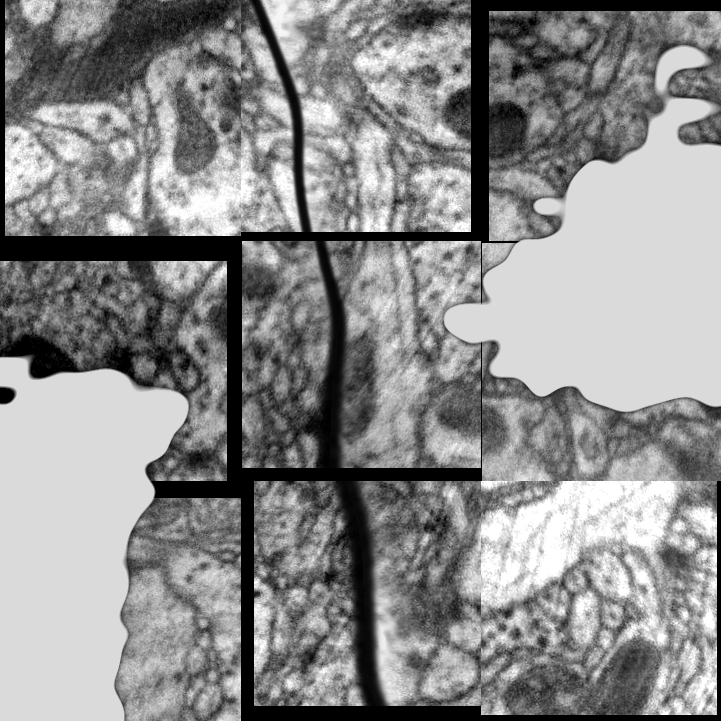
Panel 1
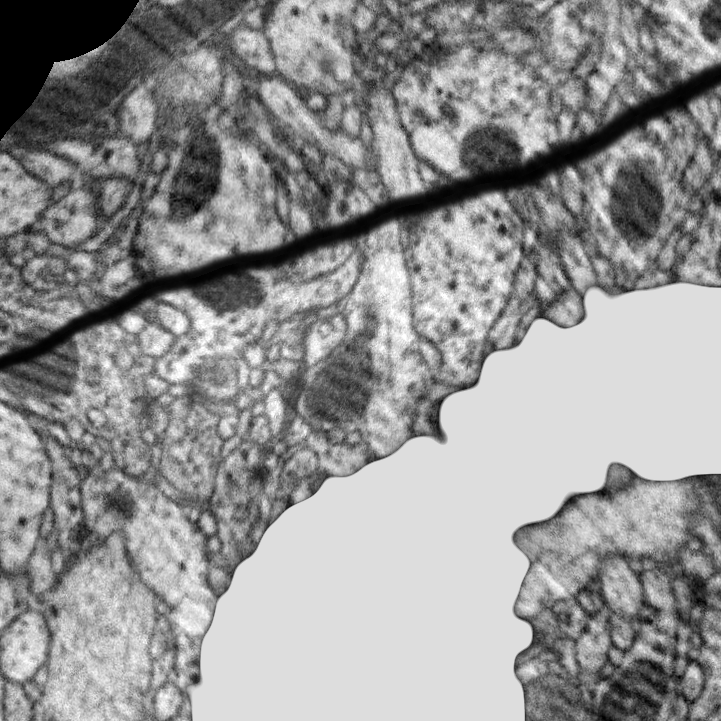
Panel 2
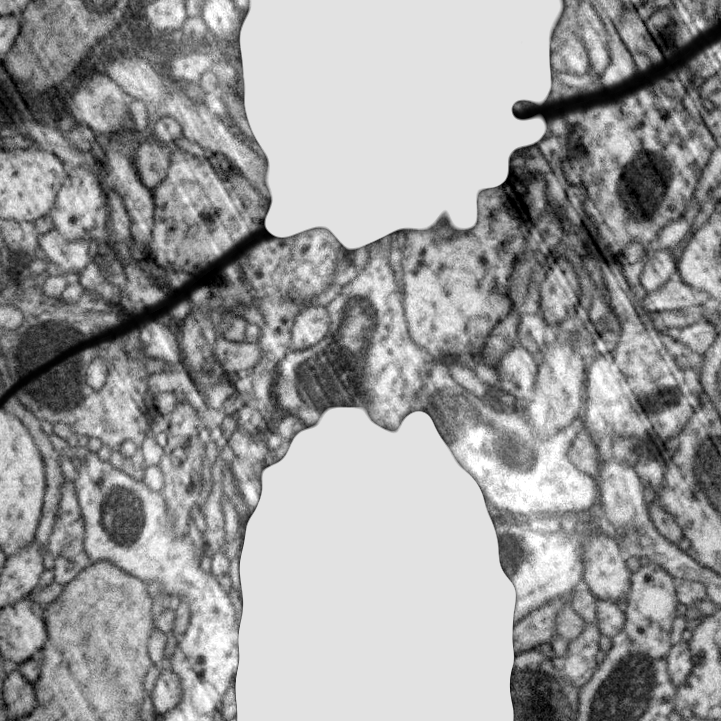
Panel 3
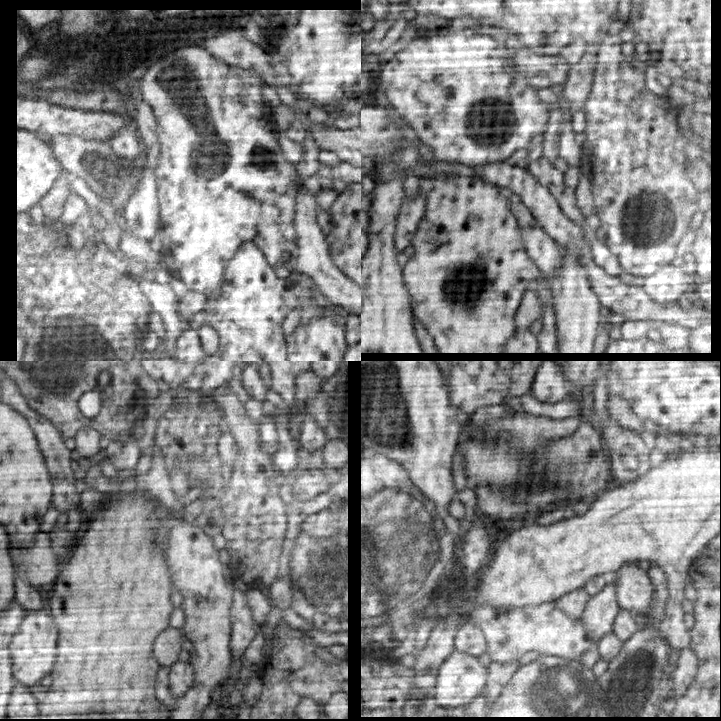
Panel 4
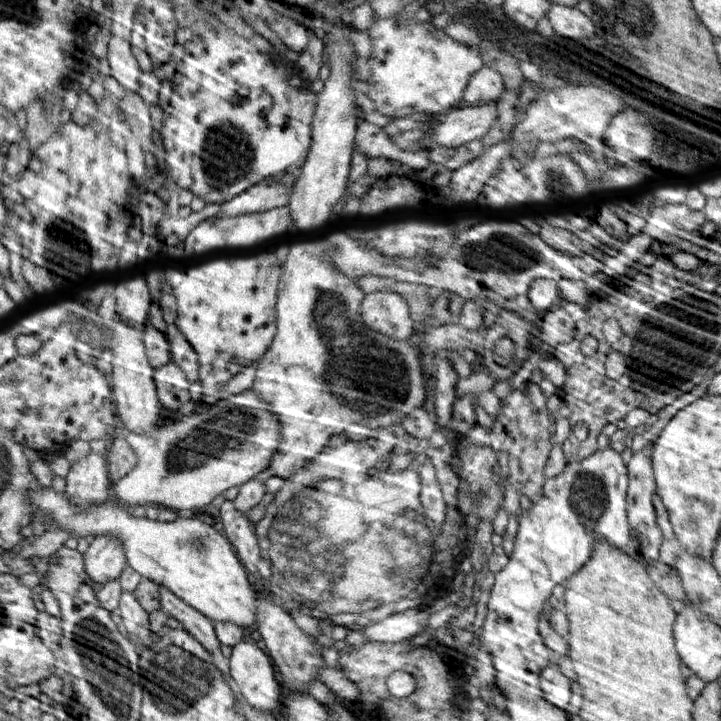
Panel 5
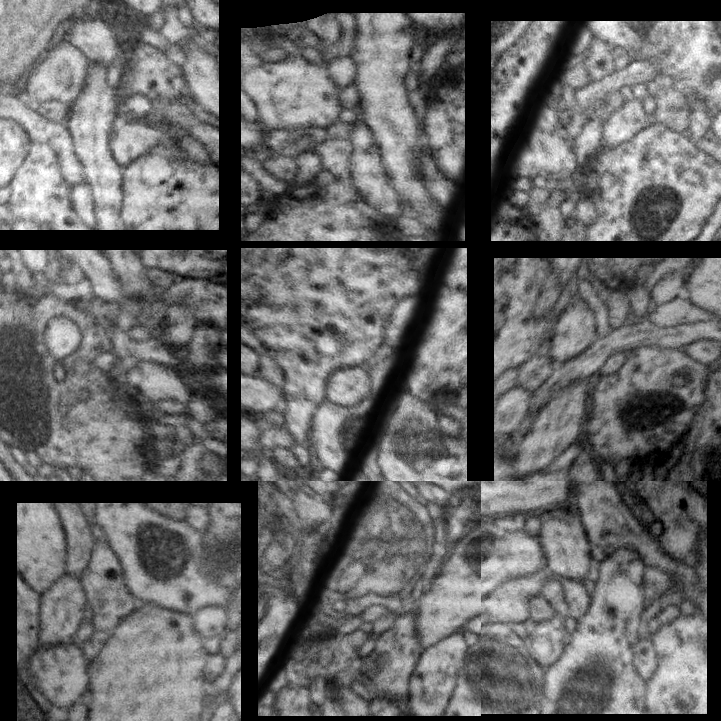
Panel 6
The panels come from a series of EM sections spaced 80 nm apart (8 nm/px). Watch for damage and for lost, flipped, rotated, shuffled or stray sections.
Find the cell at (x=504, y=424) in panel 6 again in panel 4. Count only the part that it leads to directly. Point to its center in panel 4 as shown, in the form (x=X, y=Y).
(x=550, y=386)

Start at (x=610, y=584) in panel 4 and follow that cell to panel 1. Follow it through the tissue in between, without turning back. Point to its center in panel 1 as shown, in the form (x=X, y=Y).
(x=582, y=627)

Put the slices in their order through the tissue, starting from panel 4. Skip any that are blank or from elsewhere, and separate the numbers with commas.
4, 1, 2, 5, 3, 6

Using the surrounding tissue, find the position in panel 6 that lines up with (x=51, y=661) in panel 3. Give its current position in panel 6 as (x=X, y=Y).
(x=104, y=705)

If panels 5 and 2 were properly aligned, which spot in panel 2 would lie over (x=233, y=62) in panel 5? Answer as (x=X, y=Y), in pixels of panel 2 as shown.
(x=476, y=62)

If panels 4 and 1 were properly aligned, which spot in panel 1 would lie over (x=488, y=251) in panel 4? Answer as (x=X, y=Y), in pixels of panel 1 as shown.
(x=494, y=247)

